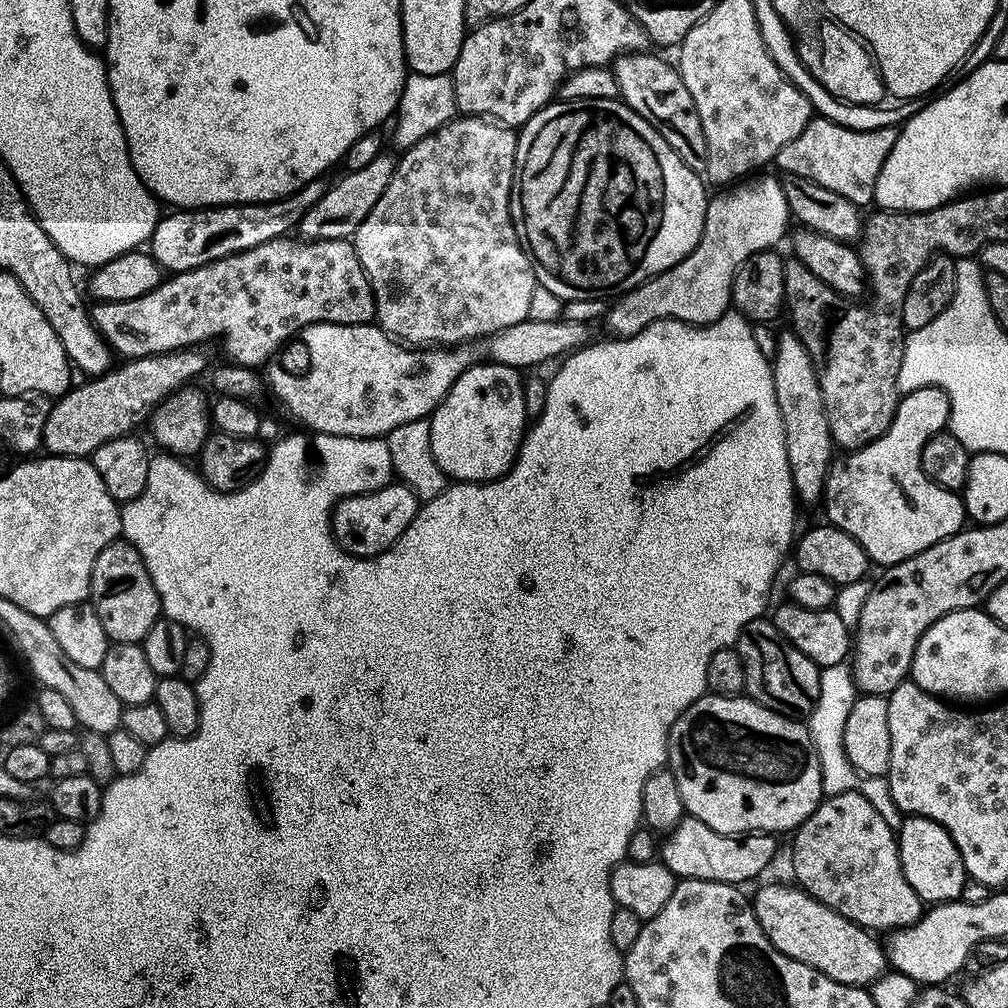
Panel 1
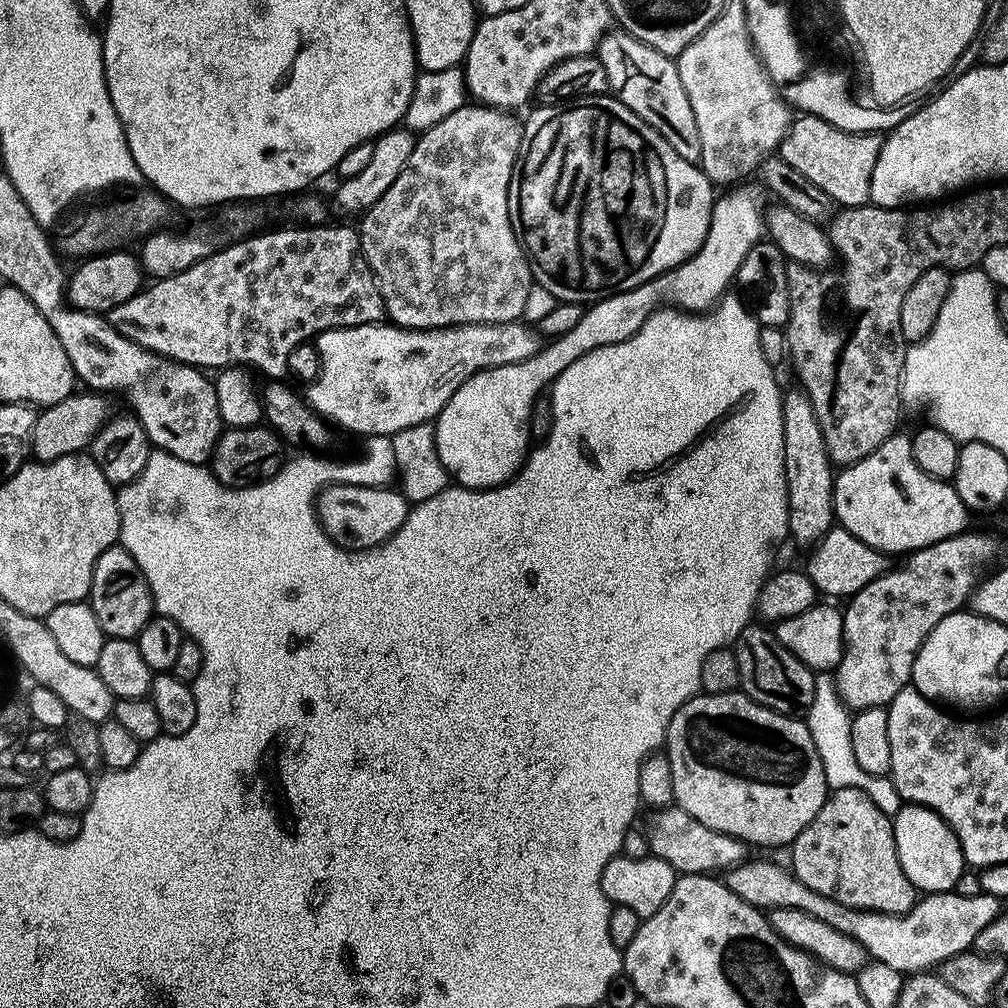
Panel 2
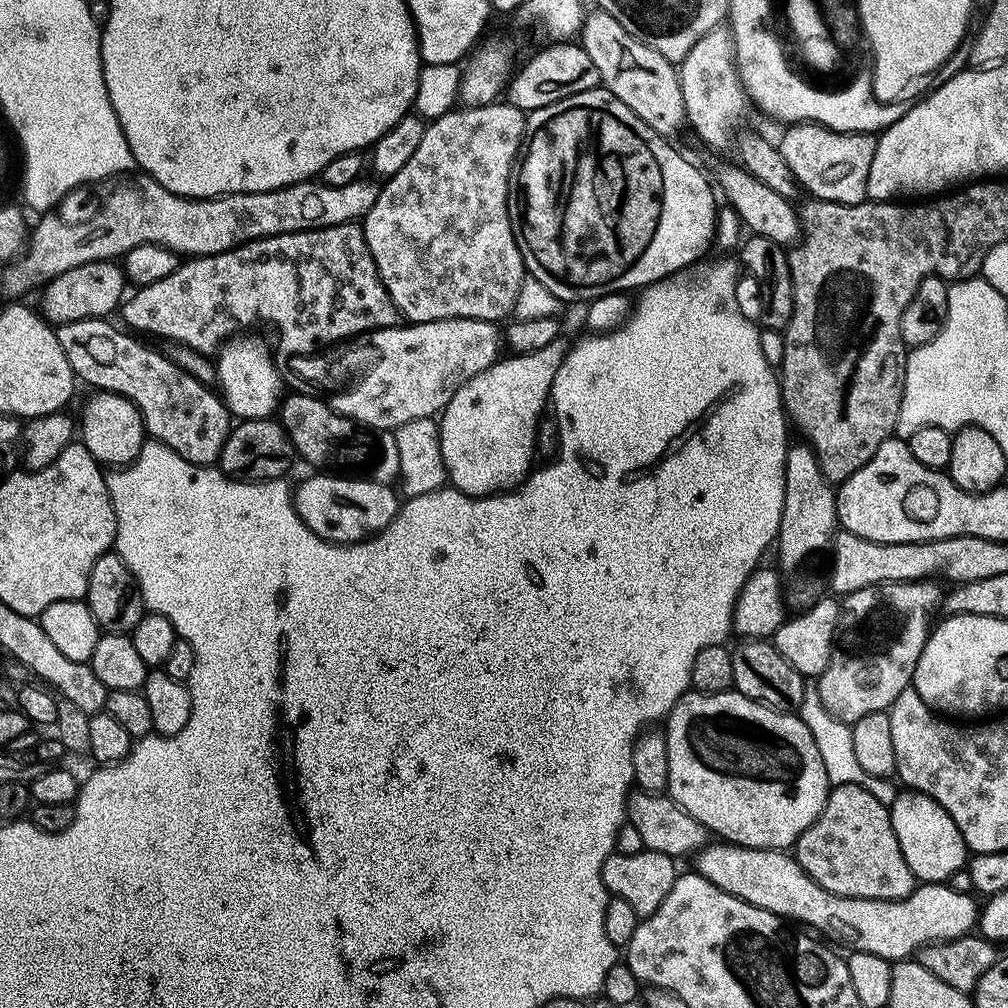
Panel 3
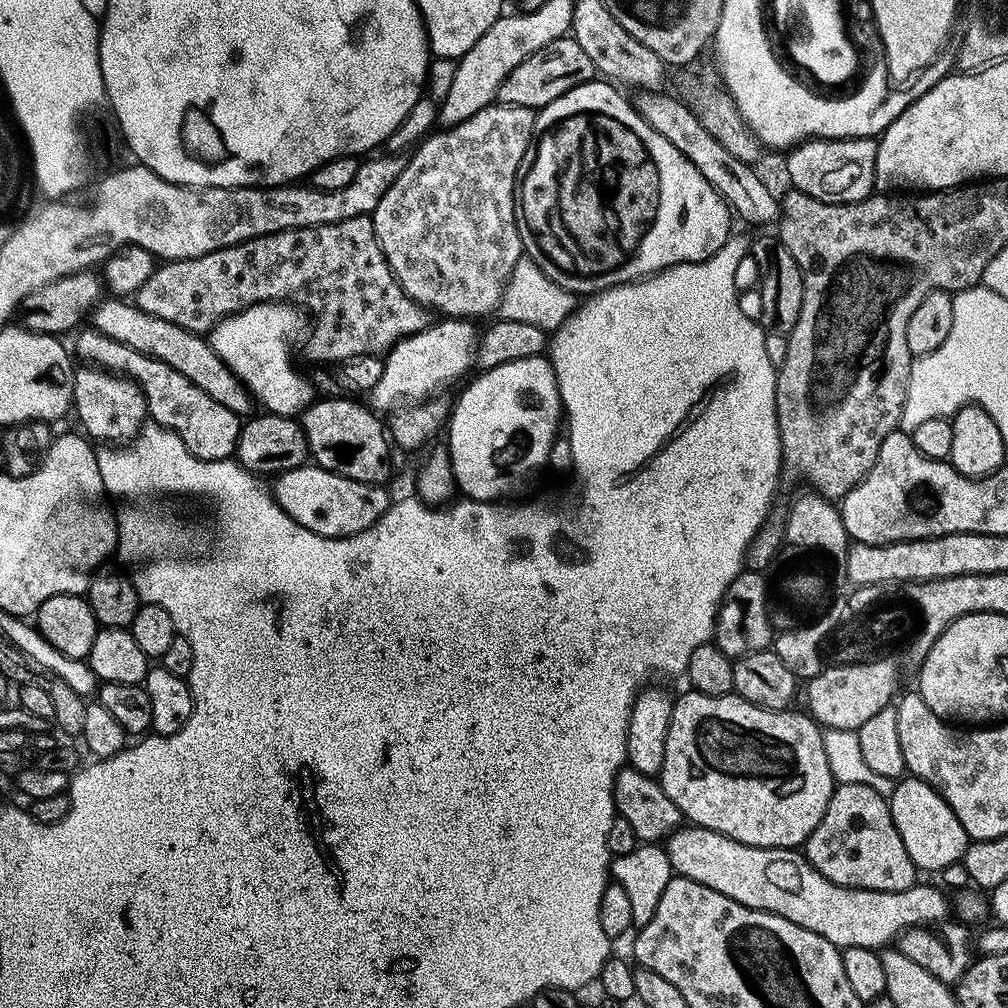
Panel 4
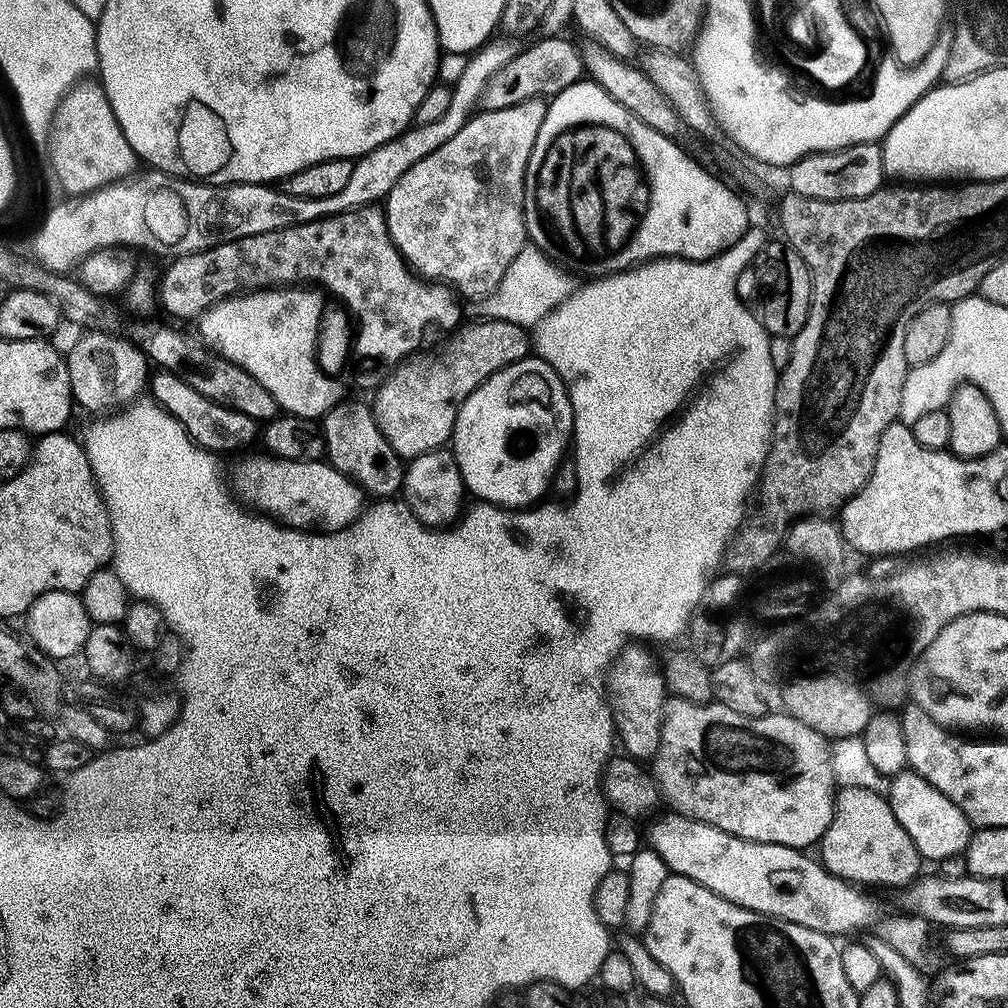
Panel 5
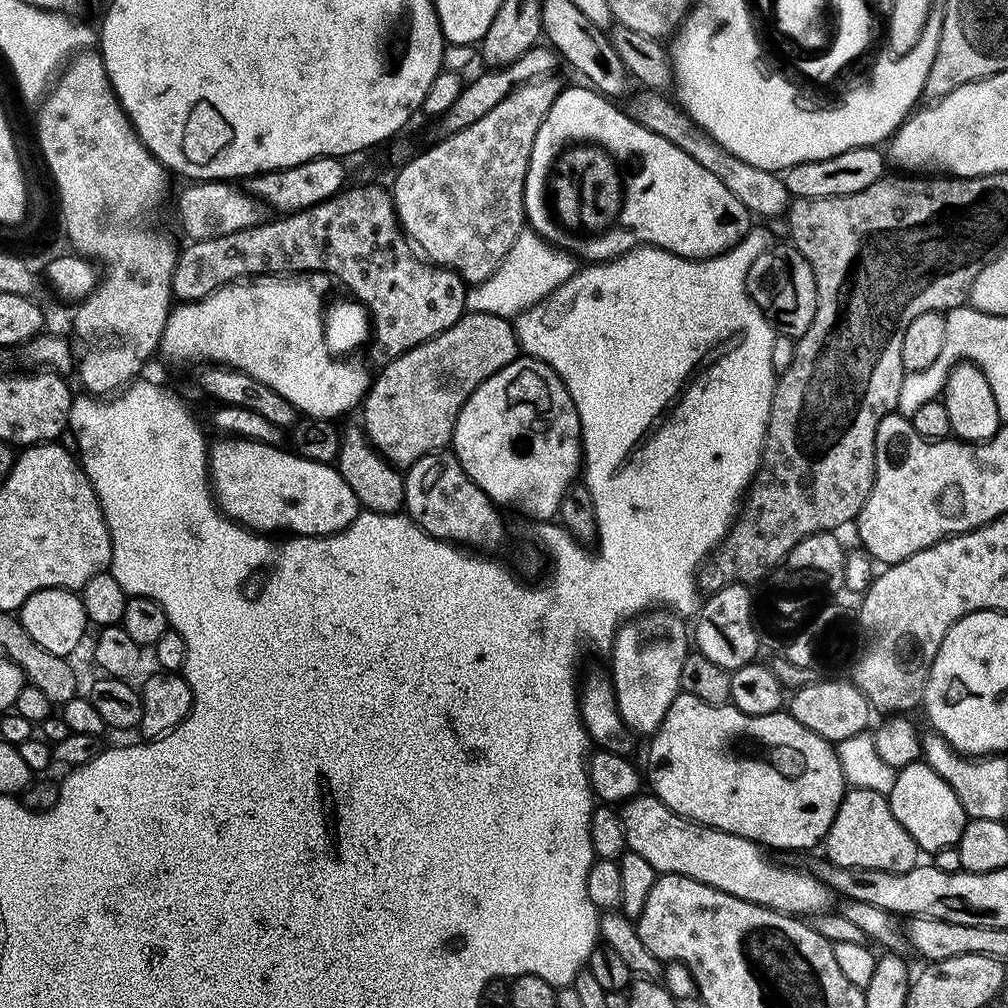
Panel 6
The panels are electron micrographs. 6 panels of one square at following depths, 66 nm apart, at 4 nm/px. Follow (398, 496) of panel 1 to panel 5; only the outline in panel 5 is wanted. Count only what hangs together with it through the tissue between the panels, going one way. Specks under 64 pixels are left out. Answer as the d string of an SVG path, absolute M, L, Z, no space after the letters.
M241 455L241 460L232 468L232 480L230 476L235 495L249 509L289 528L321 534L347 528L365 511L366 496L359 485L332 468L330 463L319 460L279 460L276 456L259 455Z

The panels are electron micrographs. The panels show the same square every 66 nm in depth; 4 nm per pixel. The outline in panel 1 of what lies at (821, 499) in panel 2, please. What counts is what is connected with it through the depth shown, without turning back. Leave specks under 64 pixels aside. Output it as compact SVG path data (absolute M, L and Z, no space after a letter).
M787 331L779 333L776 356L770 363L774 394L778 398L778 414L782 414L782 430L786 434L786 458L790 462L796 499L804 505L812 504L823 497L828 467L834 459L834 445L822 402L817 365L795 331Z

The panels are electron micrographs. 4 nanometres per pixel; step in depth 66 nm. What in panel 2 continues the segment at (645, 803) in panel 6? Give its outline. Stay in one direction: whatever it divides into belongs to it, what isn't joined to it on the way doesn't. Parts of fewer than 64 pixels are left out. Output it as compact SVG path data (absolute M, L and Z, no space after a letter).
M745 859L743 864L727 869L726 883L738 898L750 902L761 910L793 908L816 916L826 926L834 926L842 934L854 938L872 960L886 962L894 970L905 974L915 974L935 969L944 960L960 952L969 951L975 945L978 934L990 926L1002 911L1002 900L981 894L974 898L962 898L955 890L934 892L919 897L909 912L904 915L885 912L863 912L857 908L847 908L814 890L802 886L802 882L787 867L772 860Z

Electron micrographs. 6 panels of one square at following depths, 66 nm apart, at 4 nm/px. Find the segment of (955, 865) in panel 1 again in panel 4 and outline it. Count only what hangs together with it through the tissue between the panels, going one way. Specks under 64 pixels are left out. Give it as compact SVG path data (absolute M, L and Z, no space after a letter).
M908 774L897 783L890 803L894 826L898 826L898 834L902 834L906 854L910 854L921 873L939 874L946 866L961 863L970 841L966 830L962 830L962 822L958 822L954 810L950 810L946 798L942 798L937 788Z

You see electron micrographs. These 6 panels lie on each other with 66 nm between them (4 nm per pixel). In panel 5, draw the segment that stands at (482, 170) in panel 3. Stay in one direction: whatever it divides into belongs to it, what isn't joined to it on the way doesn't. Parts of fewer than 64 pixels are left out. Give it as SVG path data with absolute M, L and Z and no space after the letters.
M537 98L523 100L506 110L481 111L464 123L450 142L442 142L434 154L426 154L422 162L414 162L414 166L394 182L382 204L386 226L394 246L417 276L446 284L469 301L481 300L499 286L515 254L526 243L524 175L547 109L547 103Z

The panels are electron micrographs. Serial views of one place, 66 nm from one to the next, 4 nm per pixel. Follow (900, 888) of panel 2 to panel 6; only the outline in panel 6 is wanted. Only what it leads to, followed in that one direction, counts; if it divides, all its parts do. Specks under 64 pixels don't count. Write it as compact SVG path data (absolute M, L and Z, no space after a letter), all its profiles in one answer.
M849 787L844 793L842 802L838 806L838 814L834 814L834 822L830 822L830 830L822 841L827 859L838 866L847 868L861 868L862 870L886 870L887 872L908 872L917 867L918 849L914 838L894 818L894 810L890 810L890 802L886 796L878 794L878 790L862 790L861 788Z

